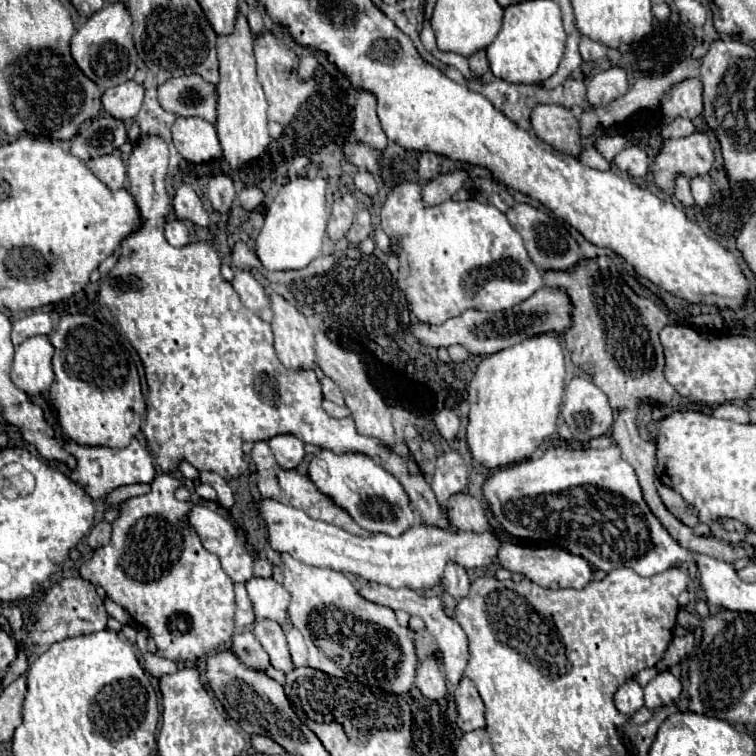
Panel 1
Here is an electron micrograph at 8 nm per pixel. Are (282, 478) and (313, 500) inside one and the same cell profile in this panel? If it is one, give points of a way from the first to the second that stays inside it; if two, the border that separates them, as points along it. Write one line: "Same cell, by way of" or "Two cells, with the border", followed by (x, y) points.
Same cell, by way of (295, 488), (310, 495)

